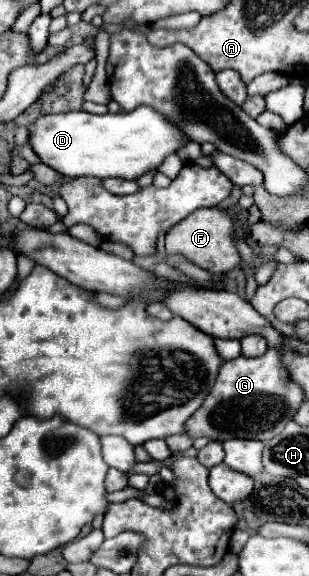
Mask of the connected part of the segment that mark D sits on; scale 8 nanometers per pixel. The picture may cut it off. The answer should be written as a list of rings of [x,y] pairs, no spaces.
[[[136,107],[130,113],[92,115],[86,111],[68,111],[38,117],[30,127],[28,143],[42,163],[66,177],[122,177],[138,179],[152,167],[160,167],[168,153],[176,153],[186,141],[174,125],[168,125],[152,107]]]

